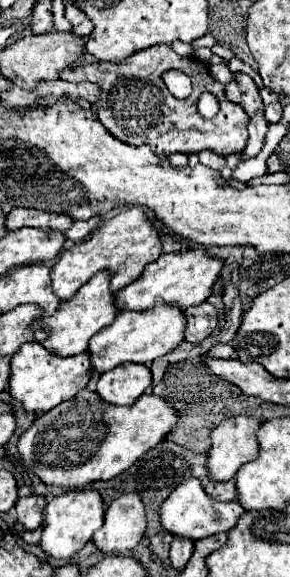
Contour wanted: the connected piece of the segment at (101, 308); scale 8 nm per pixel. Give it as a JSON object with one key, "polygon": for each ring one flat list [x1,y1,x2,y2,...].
{"polygon":[[101,271,97,273,93,279,89,279,69,301,63,301,59,305,59,309,53,315,47,315,39,321,39,327,43,327,45,331,49,331,49,337,43,341,45,349,53,351,55,355,61,357,69,357,69,355,77,355,83,353,89,345,89,339,101,331,103,327,111,325,117,317,117,313,121,311,117,307,117,299,115,293,109,289,109,277,113,277,109,271]]}

